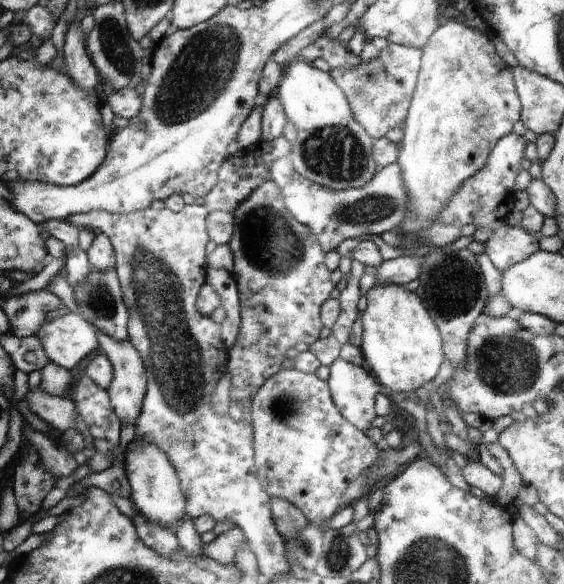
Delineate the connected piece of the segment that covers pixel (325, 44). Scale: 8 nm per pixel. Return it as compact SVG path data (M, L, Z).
M324 34L314 43L310 43L306 49L302 49L300 56L301 60L306 62L316 61L319 57L332 69L350 69L361 63L361 59L356 57L352 51L338 45L335 39L326 39Z

